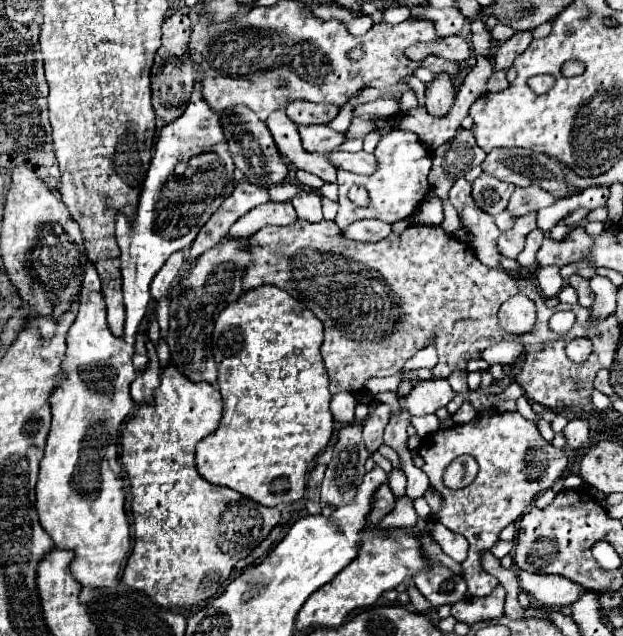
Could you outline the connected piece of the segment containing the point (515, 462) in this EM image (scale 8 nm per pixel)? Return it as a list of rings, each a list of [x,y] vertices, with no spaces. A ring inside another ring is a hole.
[[[516,411],[490,413],[464,425],[438,429],[426,437],[418,455],[424,455],[424,473],[428,475],[430,485],[442,495],[442,509],[432,515],[432,519],[444,523],[450,531],[464,535],[470,543],[468,555],[474,559],[478,553],[490,549],[498,541],[498,533],[514,523],[540,493],[550,489],[568,465],[566,451],[548,443],[540,435],[536,423],[524,419]],[[460,455],[472,455],[478,461],[480,471],[468,487],[448,489],[444,485],[444,471]]]

